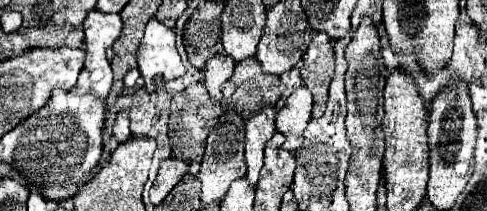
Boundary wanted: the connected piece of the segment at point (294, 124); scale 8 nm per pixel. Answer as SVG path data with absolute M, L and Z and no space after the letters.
M301 86L285 102L277 114L277 130L285 134L285 150L297 150L303 144L303 130L311 120L311 92Z

